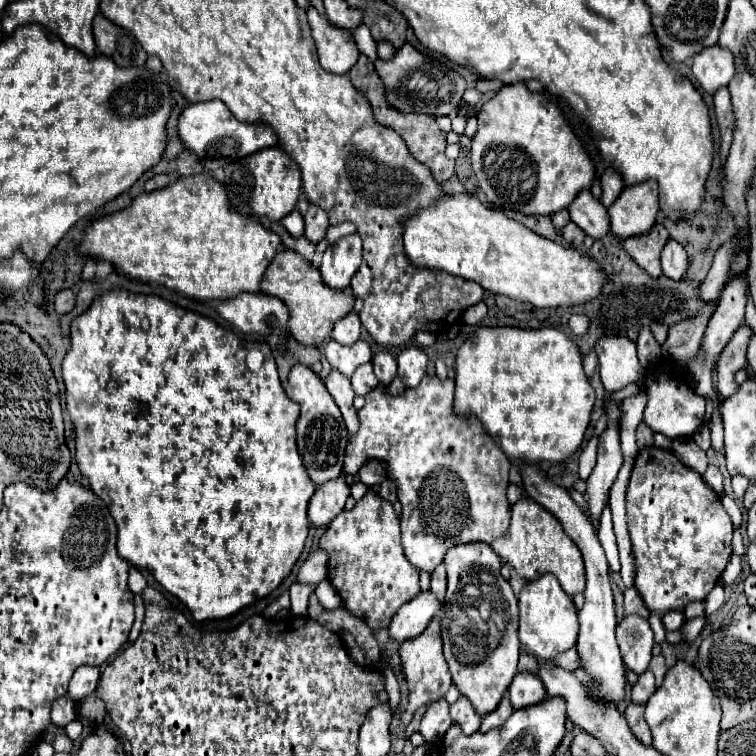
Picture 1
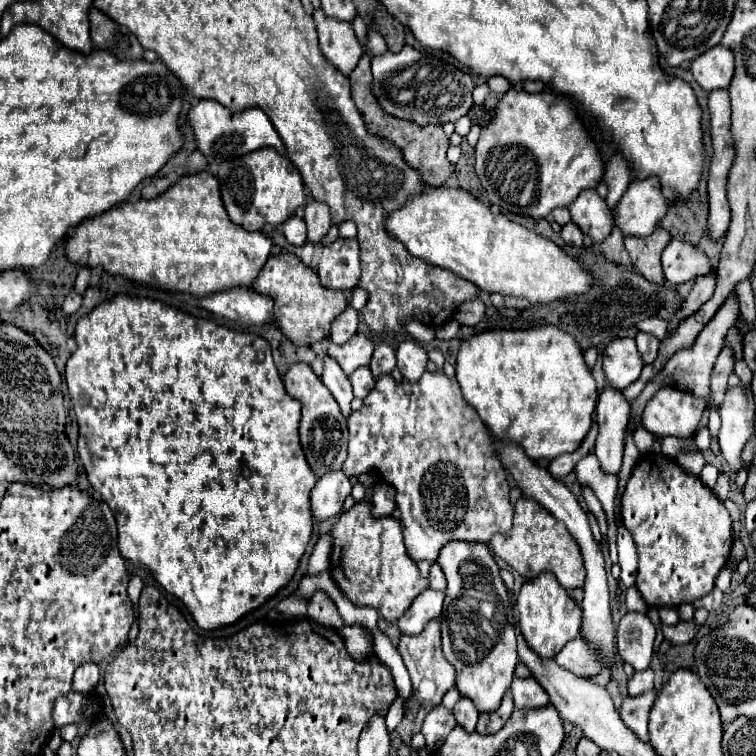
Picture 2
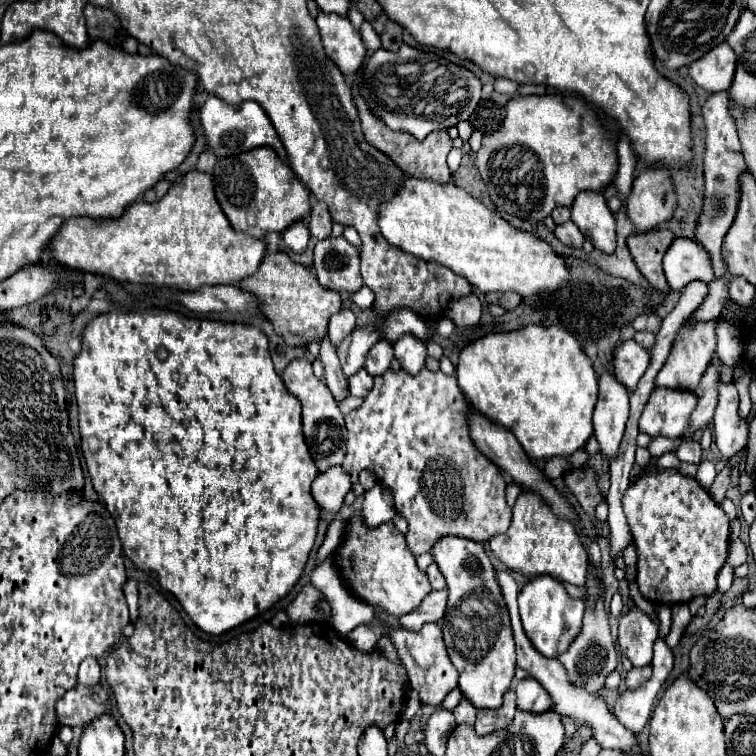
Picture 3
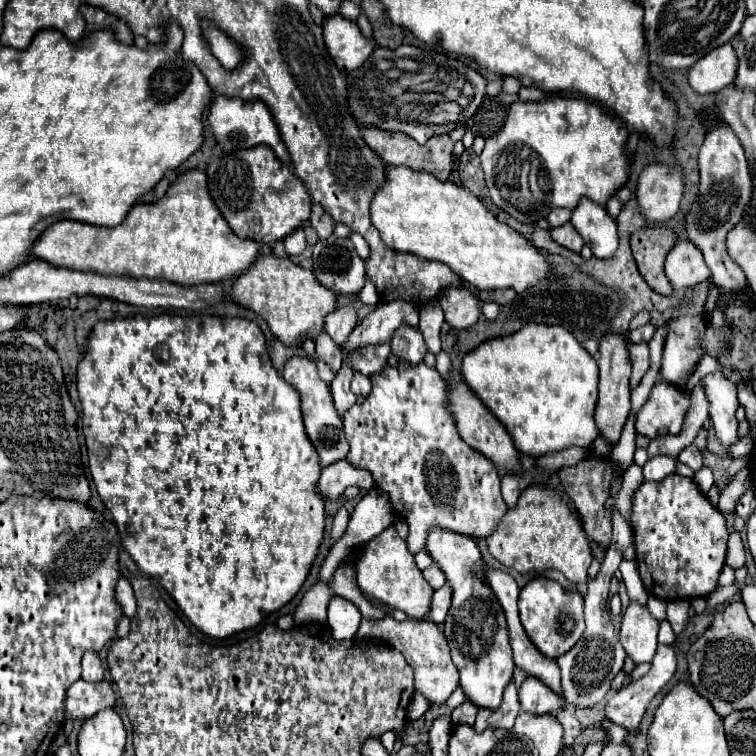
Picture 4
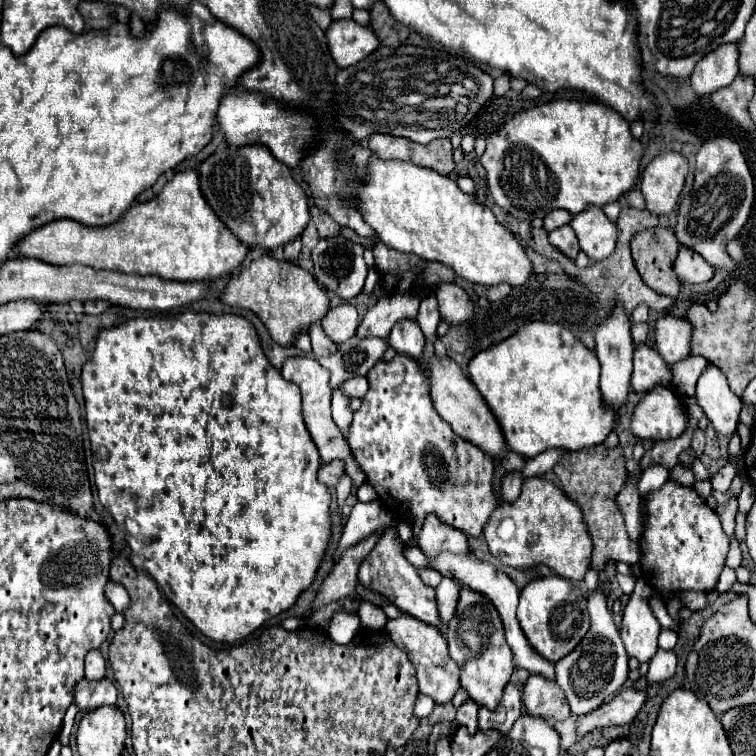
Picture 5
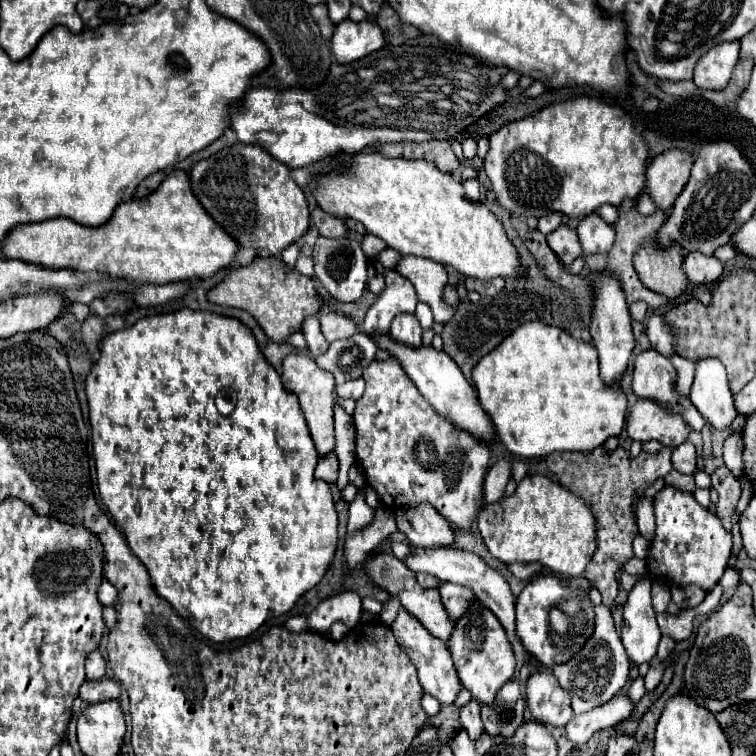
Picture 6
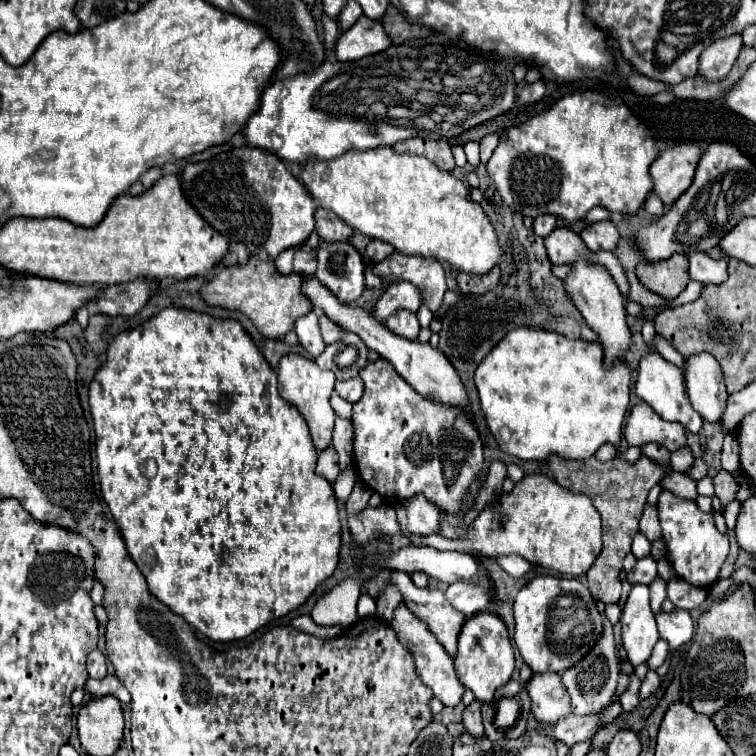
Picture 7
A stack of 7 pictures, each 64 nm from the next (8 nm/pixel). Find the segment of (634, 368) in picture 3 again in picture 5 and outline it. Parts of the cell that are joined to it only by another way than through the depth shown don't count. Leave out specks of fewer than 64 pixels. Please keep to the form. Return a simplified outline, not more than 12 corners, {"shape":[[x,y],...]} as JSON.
{"shape":[[650,346],[634,352],[632,390],[670,386],[672,370]]}

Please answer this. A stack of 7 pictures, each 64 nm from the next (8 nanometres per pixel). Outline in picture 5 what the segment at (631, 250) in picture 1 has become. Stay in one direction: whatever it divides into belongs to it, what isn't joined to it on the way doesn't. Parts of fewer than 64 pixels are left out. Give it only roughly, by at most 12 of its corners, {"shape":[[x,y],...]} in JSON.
{"shape":[[670,228],[632,240],[644,284],[670,298],[680,292],[674,260],[680,242]]}

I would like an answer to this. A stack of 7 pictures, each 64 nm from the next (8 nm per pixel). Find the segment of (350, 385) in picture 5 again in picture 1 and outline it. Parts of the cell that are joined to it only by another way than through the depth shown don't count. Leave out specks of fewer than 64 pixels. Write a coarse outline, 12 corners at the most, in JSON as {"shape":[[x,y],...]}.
{"shape":[[362,364],[352,374],[352,388],[366,396],[378,386],[372,364]]}

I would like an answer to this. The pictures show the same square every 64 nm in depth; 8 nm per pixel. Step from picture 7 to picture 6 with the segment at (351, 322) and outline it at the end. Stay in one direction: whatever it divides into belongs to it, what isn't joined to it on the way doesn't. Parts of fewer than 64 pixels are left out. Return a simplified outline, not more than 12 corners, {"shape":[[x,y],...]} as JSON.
{"shape":[[370,332],[418,392],[458,428],[494,438],[478,396],[446,352]]}

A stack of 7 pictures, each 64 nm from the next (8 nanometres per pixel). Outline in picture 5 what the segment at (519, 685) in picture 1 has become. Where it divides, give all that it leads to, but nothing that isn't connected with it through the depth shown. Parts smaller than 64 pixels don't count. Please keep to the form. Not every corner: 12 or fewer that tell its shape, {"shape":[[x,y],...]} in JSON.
{"shape":[[538,674],[524,686],[528,714],[550,722],[570,718],[560,686]]}

